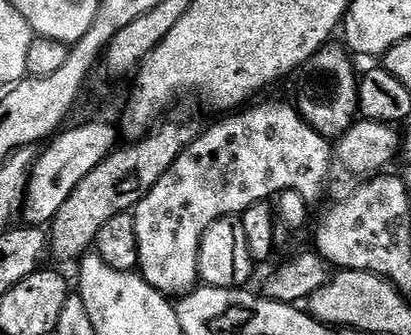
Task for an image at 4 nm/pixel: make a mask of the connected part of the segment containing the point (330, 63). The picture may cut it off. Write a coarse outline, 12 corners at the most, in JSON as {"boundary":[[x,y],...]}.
{"boundary":[[344,45],[305,63],[295,105],[324,138],[358,117],[358,71]]}

